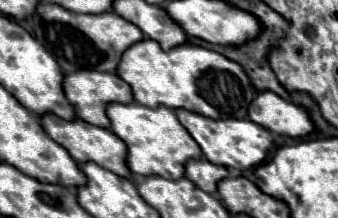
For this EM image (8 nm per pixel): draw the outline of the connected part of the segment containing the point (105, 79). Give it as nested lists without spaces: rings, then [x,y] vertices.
[[[81,69],[77,73],[69,73],[63,79],[63,91],[67,101],[71,103],[75,115],[91,125],[97,127],[109,127],[109,119],[105,115],[105,107],[113,101],[117,103],[131,103],[133,101],[133,93],[131,87],[117,75],[117,73],[101,73],[95,69]]]

